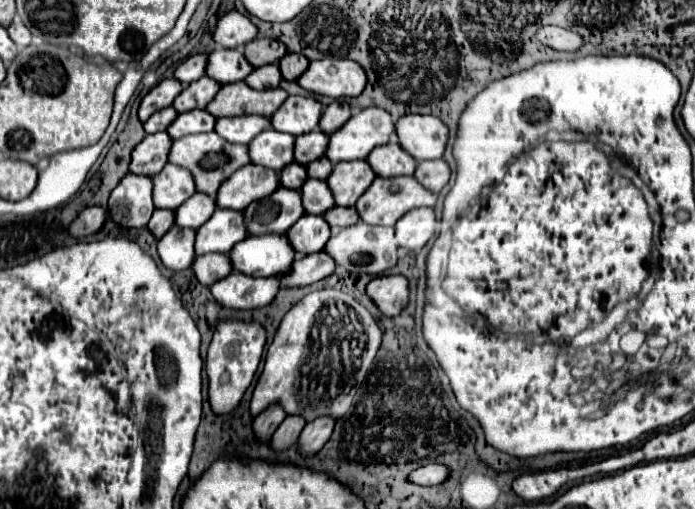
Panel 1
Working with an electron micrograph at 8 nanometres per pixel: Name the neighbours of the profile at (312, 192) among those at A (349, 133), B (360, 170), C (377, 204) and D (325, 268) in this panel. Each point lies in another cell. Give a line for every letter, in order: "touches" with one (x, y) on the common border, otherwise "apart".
A: apart
B: touches (332, 191)
C: apart
D: apart

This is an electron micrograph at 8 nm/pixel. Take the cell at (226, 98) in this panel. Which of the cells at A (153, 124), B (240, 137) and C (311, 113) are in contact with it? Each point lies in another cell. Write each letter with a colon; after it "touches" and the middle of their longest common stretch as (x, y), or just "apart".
A: apart
B: touches (244, 114)
C: touches (280, 106)

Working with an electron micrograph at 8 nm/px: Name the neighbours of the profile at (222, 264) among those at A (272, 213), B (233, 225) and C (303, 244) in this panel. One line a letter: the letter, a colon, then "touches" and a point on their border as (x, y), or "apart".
A: apart
B: touches (212, 252)
C: apart

